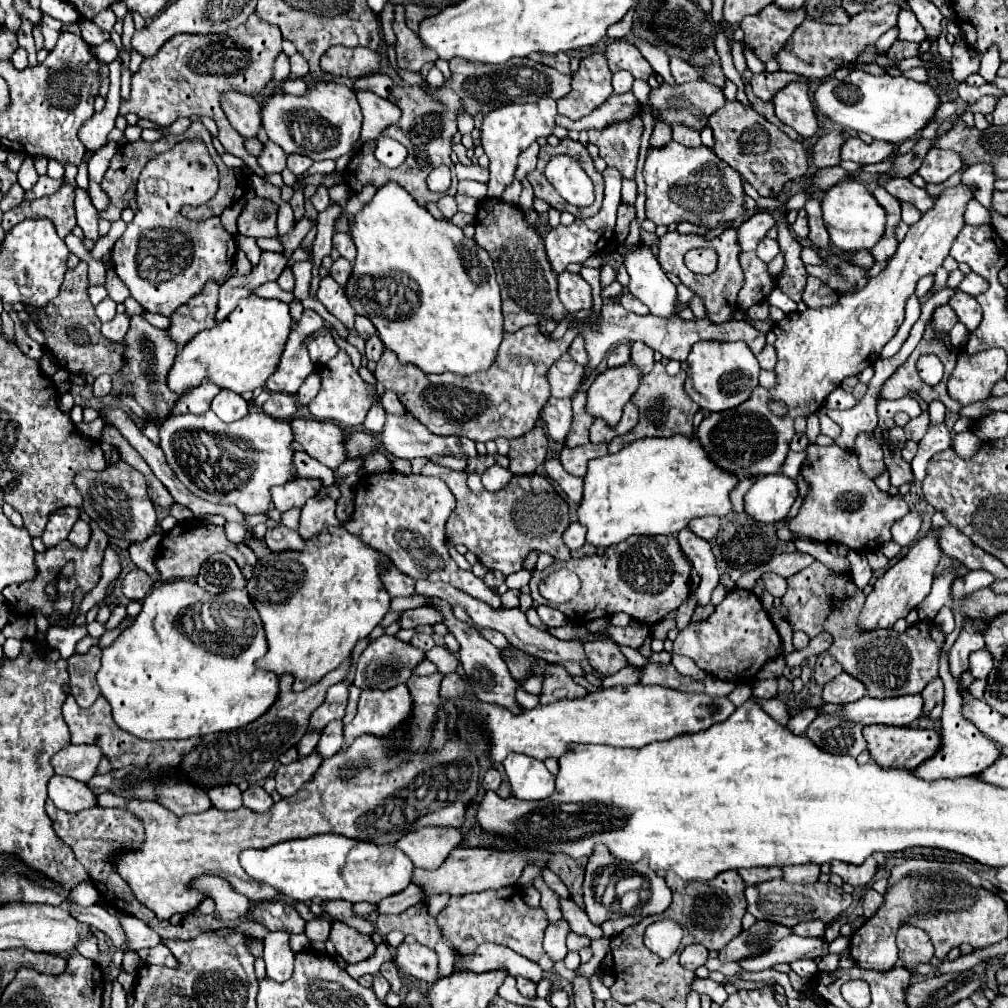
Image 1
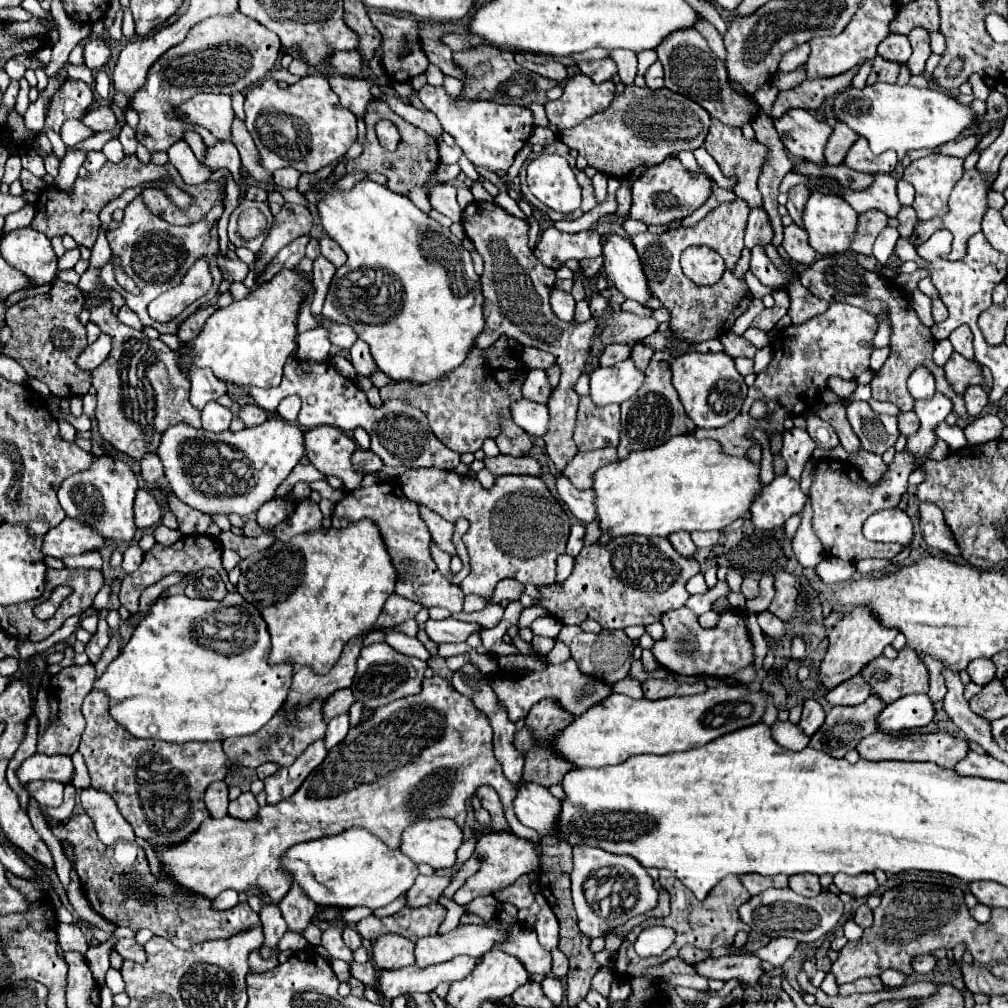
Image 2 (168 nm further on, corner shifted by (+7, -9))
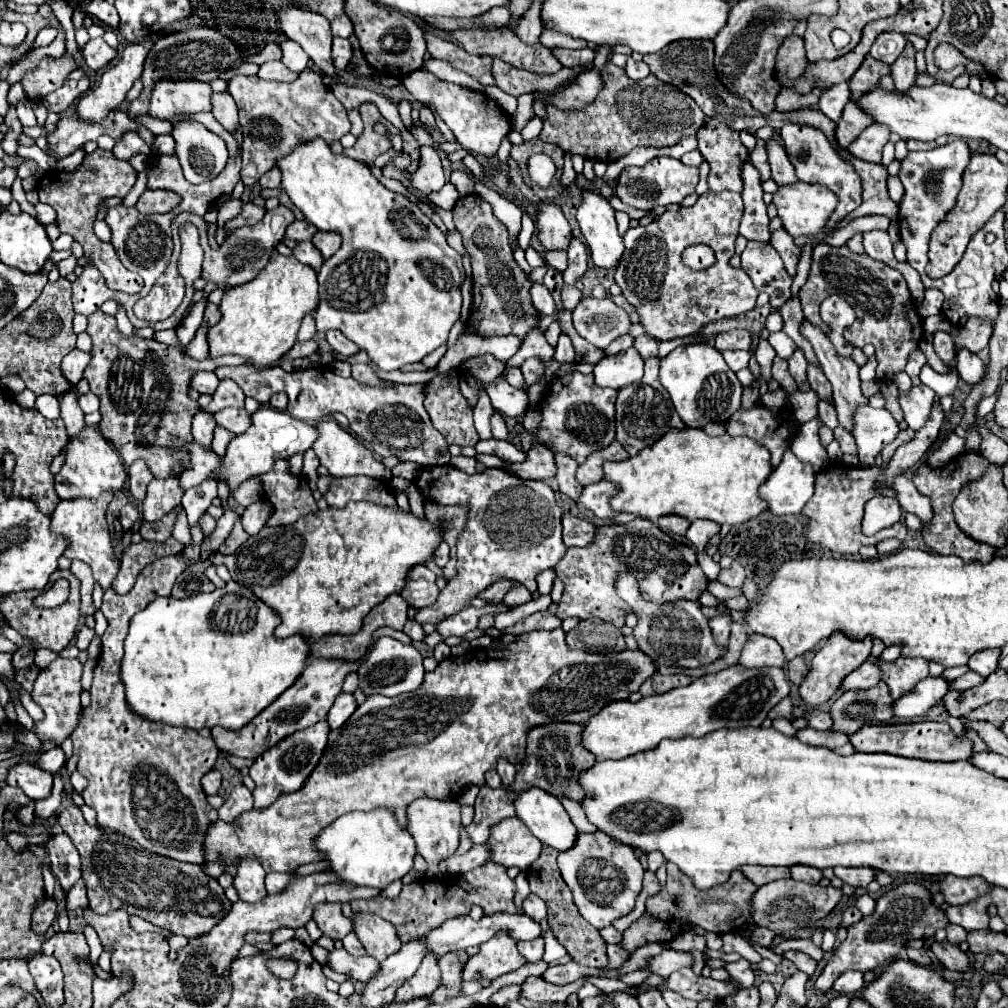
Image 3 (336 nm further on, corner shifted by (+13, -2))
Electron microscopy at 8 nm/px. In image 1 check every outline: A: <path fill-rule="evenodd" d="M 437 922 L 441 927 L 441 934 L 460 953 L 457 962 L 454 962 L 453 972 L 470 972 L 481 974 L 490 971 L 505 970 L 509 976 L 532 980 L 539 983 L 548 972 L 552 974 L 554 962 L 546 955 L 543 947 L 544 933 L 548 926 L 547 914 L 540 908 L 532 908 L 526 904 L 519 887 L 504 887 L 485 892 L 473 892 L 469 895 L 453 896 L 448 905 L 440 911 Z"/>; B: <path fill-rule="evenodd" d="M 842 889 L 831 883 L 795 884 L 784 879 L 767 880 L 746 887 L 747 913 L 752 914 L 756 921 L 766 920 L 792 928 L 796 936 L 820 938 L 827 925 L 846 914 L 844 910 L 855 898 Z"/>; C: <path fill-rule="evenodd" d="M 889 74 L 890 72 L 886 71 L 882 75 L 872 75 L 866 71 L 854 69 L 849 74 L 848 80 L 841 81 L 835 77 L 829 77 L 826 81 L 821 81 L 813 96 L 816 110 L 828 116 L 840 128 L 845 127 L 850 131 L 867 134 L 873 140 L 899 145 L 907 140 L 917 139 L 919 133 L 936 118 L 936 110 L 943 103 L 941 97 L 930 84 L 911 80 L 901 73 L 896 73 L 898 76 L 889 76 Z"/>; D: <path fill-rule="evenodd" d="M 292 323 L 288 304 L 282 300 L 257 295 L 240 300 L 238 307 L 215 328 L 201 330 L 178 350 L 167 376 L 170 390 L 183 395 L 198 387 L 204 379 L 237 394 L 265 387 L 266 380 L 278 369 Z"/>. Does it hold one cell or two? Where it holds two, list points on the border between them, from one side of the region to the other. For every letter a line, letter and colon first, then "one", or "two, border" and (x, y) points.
A: two, border (460, 953), (465, 952), (468, 954), (480, 943), (498, 943), (531, 959), (544, 974)
B: two, border (826, 925), (819, 919), (811, 919), (809, 921), (801, 921), (791, 927)
C: one
D: one

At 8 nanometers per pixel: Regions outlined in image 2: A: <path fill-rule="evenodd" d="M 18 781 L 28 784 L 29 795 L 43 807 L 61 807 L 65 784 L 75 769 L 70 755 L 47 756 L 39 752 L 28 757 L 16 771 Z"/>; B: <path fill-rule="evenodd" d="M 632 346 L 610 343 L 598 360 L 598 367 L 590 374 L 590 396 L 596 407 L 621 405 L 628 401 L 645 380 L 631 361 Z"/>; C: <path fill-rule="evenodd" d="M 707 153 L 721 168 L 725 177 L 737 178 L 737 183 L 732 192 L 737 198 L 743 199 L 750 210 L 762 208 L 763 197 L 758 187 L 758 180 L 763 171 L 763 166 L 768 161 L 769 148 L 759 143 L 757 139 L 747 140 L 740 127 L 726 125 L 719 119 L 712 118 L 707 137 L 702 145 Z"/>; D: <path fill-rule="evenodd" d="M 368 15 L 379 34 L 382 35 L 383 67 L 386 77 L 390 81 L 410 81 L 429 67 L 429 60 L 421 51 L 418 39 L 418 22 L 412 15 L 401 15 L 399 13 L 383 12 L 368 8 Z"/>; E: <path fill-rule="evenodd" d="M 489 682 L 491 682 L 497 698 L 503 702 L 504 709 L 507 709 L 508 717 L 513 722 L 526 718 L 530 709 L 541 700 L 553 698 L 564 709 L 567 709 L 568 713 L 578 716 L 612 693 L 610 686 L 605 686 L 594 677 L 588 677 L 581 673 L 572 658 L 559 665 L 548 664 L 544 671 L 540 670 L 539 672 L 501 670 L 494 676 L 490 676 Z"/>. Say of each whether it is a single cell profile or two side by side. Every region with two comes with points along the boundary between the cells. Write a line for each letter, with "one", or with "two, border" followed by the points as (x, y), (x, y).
A: two, border (27, 783), (36, 779), (50, 779), (64, 784)
B: two, border (629, 358), (611, 366), (598, 366)
C: one
D: one
E: one

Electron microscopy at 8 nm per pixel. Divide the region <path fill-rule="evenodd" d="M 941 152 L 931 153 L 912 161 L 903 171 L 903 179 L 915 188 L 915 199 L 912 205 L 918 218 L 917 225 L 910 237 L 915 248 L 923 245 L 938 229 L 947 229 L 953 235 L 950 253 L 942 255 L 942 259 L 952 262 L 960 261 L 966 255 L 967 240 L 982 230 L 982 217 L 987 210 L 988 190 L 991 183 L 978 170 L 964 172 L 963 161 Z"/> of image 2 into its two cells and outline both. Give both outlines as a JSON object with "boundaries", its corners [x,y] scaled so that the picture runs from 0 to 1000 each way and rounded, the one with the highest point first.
{"boundaries":[[[[934,151],[924,152],[920,156],[908,158],[896,170],[895,177],[908,187],[909,192],[905,205],[909,209],[911,219],[925,217],[925,214],[937,212],[940,208],[940,195],[948,180],[951,180],[956,172],[955,159],[951,156],[941,156]]],[[[964,168],[955,172],[951,180],[940,195],[940,208],[937,212],[925,214],[925,217],[911,219],[908,223],[907,229],[903,235],[904,241],[908,246],[916,243],[931,227],[939,227],[945,233],[945,241],[943,242],[942,251],[935,253],[935,257],[944,260],[952,259],[958,253],[959,238],[974,228],[974,215],[979,208],[980,188],[983,187],[983,182],[974,175],[970,169]]]]}

